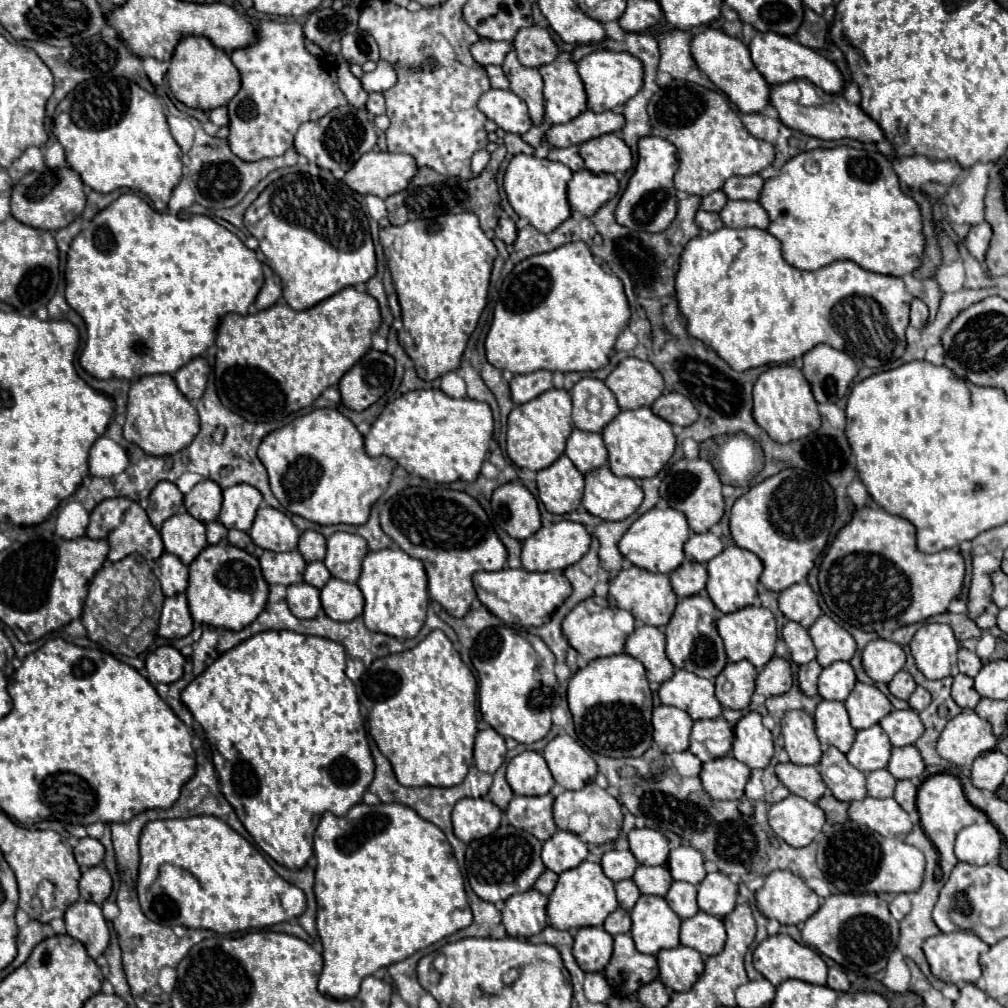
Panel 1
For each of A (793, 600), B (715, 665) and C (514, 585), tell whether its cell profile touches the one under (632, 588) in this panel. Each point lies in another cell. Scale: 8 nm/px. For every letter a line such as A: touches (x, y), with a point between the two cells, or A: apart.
A: apart
B: touches (672, 612)
C: apart

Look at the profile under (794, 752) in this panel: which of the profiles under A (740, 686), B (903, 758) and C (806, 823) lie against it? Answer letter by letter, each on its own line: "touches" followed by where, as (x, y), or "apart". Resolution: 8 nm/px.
A: apart
B: apart
C: apart

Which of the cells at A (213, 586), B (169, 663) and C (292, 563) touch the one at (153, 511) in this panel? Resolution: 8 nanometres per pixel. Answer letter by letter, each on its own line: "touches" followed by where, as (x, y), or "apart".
A: apart
B: apart
C: apart

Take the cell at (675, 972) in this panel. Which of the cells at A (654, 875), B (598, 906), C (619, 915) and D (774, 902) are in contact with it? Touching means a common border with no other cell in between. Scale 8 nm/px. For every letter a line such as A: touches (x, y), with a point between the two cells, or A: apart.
A: apart
B: apart
C: apart
D: apart

